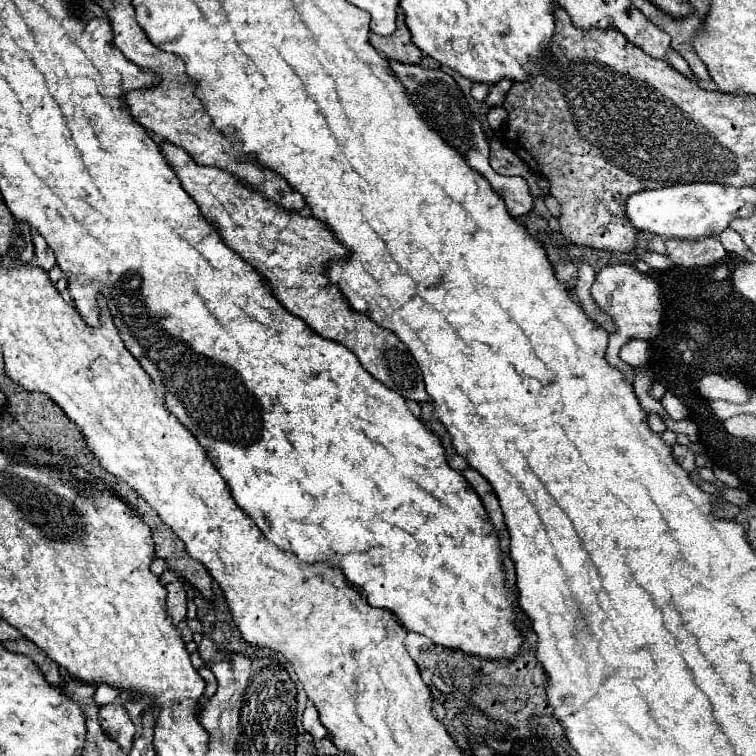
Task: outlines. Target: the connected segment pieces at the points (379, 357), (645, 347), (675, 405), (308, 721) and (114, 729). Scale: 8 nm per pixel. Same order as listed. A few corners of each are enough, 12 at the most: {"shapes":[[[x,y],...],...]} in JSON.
{"shapes":[[[158,146],[286,310],[390,390],[430,400],[396,334],[328,280],[344,248],[224,170]],[[630,340],[620,358],[634,368],[651,358],[646,340]],[[672,392],[664,394],[664,410],[672,420],[688,416],[688,408]],[[314,706],[304,710],[302,726],[314,736],[324,738],[328,730],[322,726]],[[122,704],[100,708],[102,730],[128,754],[134,722]]]}

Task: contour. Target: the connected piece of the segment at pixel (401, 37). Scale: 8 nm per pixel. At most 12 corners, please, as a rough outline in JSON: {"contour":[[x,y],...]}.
{"contour":[[400,10],[392,36],[370,34],[370,44],[402,64],[418,64],[422,52],[412,44]]}

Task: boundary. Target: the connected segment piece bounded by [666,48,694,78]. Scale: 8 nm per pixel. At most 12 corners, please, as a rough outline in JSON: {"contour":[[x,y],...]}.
{"contour":[[668,50],[668,64],[680,74],[694,78],[688,62],[676,52]]}

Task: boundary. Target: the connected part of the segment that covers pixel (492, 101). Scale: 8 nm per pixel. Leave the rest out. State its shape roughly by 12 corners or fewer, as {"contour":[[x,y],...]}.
{"contour":[[506,80],[494,84],[486,104],[500,106],[512,84]]}

